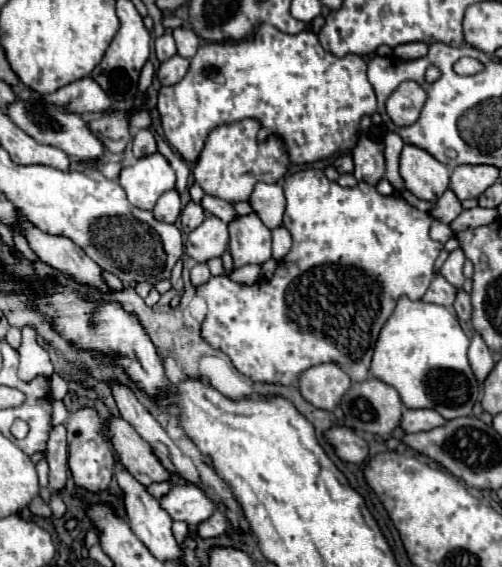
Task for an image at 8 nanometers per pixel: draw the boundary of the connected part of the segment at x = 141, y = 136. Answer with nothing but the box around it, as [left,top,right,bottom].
[133,130,157,158]

